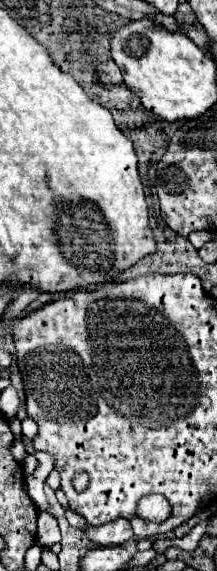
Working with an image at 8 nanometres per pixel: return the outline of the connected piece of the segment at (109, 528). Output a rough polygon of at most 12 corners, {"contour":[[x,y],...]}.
{"contour":[[121,518],[89,526],[85,534],[101,546],[119,546],[133,538]]}

